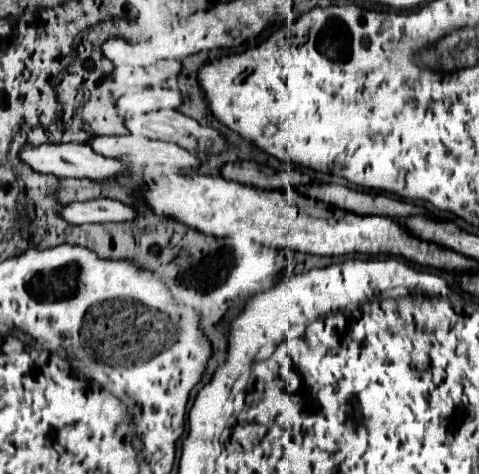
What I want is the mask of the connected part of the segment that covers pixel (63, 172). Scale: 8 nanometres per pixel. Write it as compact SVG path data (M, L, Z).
M52 142L50 144L40 144L40 146L26 144L20 150L20 160L24 160L24 164L28 164L32 170L36 170L40 174L54 174L54 176L60 176L60 178L106 180L106 178L112 178L116 174L126 172L126 166L120 160L100 156L88 144L52 144Z

